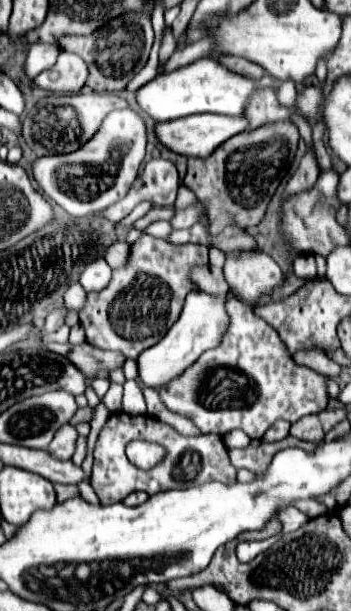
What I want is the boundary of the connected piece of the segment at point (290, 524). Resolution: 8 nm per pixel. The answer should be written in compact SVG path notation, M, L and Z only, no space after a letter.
M289 507L289 509L279 511L277 517L279 517L279 521L283 523L283 533L293 533L295 529L303 527L303 525L309 521L307 513L303 513L303 511L295 509L295 507Z

